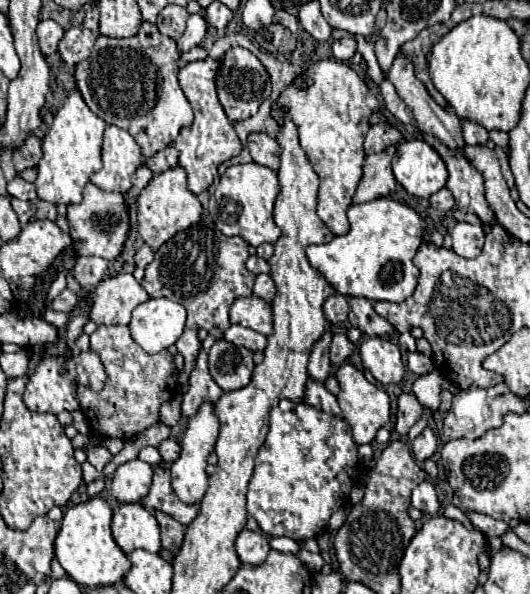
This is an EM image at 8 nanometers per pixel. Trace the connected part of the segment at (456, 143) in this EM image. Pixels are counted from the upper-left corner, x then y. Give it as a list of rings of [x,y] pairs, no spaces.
[[[397,55],[395,63],[391,65],[391,69],[389,69],[389,73],[387,73],[387,79],[395,85],[399,97],[401,97],[401,99],[407,103],[407,107],[413,111],[413,117],[415,117],[415,121],[417,121],[417,125],[419,125],[419,129],[421,129],[423,133],[435,137],[437,141],[441,141],[441,143],[443,143],[445,147],[449,147],[451,151],[463,151],[465,141],[463,141],[463,135],[461,135],[461,119],[459,119],[453,111],[449,111],[449,109],[437,105],[437,103],[431,99],[431,95],[427,93],[425,85],[415,77],[411,63],[405,63],[405,59],[401,59],[401,55]]]

